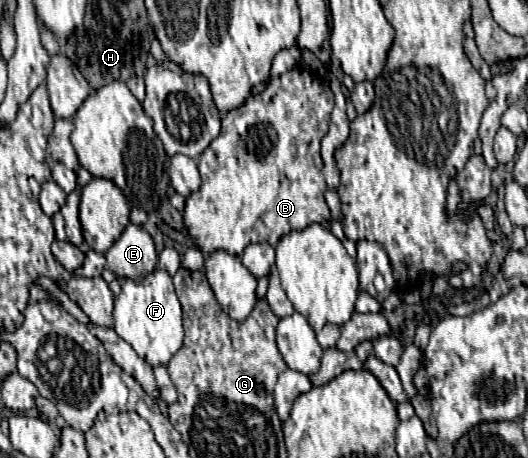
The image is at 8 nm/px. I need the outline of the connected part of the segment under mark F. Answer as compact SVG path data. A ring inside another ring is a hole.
M163 269L153 271L141 283L133 283L131 279L123 281L121 293L115 297L113 311L115 333L127 341L135 353L145 359L147 365L167 365L169 359L181 349L183 343L183 325L181 325L181 305L177 301L171 275Z

